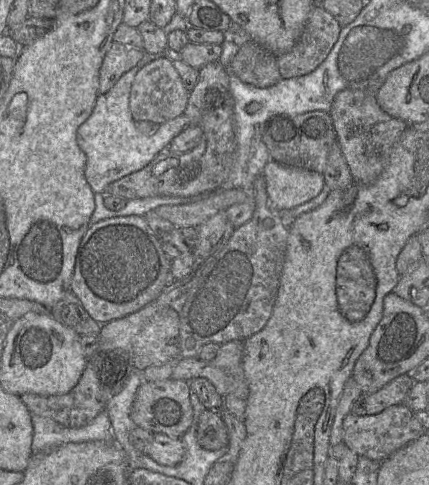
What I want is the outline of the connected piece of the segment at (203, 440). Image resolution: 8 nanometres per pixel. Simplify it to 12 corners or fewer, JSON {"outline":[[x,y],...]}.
{"outline":[[218,411],[198,418],[198,444],[206,450],[228,447],[227,426]]}

